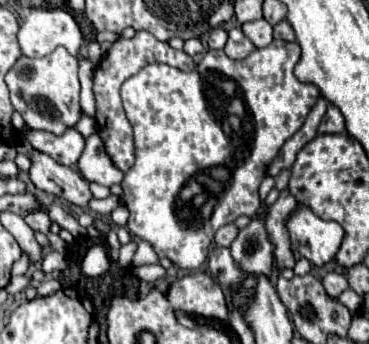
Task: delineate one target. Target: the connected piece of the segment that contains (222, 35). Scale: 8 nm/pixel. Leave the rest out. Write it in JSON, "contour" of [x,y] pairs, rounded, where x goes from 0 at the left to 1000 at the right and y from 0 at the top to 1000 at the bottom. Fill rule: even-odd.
{"contour":[[[580,81],[575,93],[569,93],[569,110],[564,110],[564,134],[569,140],[607,140],[607,128],[612,128],[612,87],[607,81]]]}

